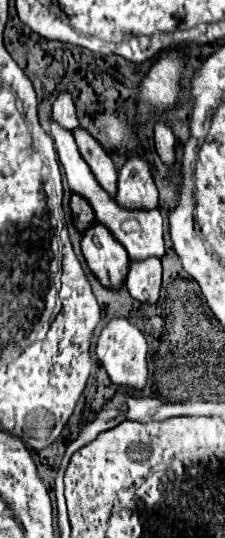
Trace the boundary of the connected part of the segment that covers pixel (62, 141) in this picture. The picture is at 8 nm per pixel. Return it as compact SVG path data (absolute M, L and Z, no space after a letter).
M50 117L50 135L54 139L54 145L56 145L56 151L58 151L58 157L60 157L60 163L66 171L66 179L68 179L68 185L74 193L82 195L94 209L96 213L96 221L104 223L112 235L126 247L130 259L146 259L146 257L162 257L164 255L164 239L162 239L162 215L160 215L160 209L126 209L126 207L120 207L120 203L114 201L112 195L108 195L98 183L96 183L96 177L92 175L90 167L84 163L78 147L76 147L76 141L74 141L74 135L60 127L60 123L56 123L52 117Z

